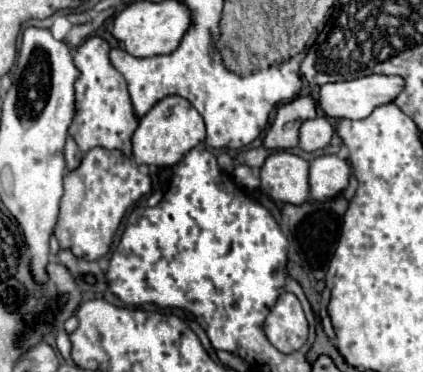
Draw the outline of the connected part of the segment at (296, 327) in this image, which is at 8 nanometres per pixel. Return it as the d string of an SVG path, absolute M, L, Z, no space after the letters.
M290 292L282 294L270 316L266 318L264 332L268 340L284 354L296 352L308 336L308 322L298 298Z

